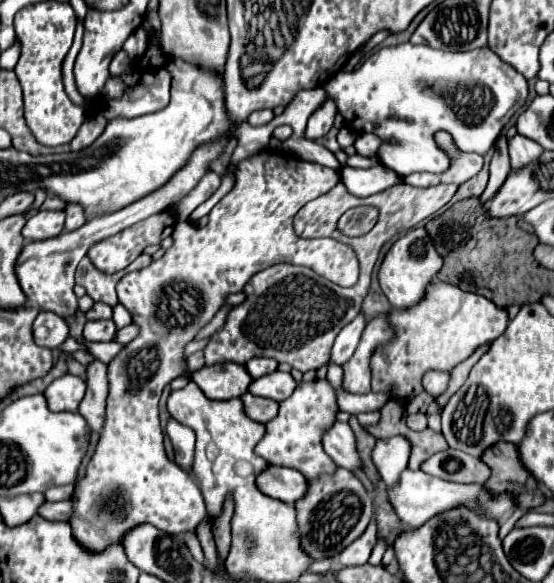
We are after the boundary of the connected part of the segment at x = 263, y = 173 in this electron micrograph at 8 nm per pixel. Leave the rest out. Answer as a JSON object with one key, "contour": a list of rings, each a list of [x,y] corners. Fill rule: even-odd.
{"contour":[[[264,149],[234,167],[234,187],[208,213],[206,227],[178,223],[172,233],[172,247],[166,249],[166,253],[158,261],[152,261],[148,267],[128,273],[118,281],[118,301],[128,309],[128,313],[132,315],[132,323],[138,325],[140,333],[134,341],[126,343],[124,349],[108,363],[108,397],[104,427],[100,431],[96,451],[86,465],[86,473],[82,479],[78,479],[72,495],[72,517],[68,523],[72,527],[74,539],[84,549],[90,549],[92,553],[102,553],[106,547],[114,545],[112,541],[120,541],[130,529],[142,523],[150,523],[166,533],[186,533],[196,529],[198,521],[206,517],[204,499],[194,477],[176,463],[172,463],[164,453],[164,435],[158,421],[158,401],[162,389],[188,371],[184,347],[196,337],[202,327],[210,323],[210,319],[224,305],[226,297],[230,293],[242,291],[244,285],[258,271],[276,263],[292,263],[310,267],[318,275],[340,287],[352,287],[358,281],[358,259],[350,245],[344,245],[336,239],[302,239],[294,233],[292,227],[292,219],[300,211],[300,207],[334,187],[340,181],[338,175],[338,171],[324,165],[302,161],[282,151]],[[104,497],[114,497],[114,511],[104,509]]]}

